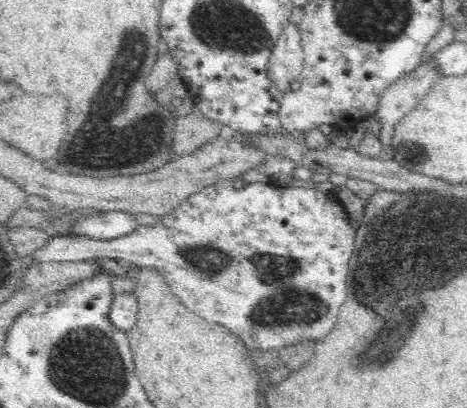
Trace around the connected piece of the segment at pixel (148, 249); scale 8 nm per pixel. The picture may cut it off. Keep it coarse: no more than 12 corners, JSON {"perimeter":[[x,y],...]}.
{"perimeter":[[233,178],[27,260],[153,269],[269,354],[333,329],[356,235],[331,193]]}

